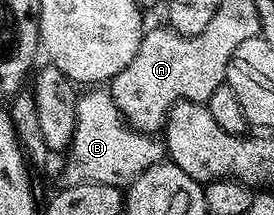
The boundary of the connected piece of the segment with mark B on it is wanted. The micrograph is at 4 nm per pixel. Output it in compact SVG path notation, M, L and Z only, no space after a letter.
M91 88L86 92L88 94L79 94L77 124L65 154L67 167L63 174L70 185L100 182L123 188L141 172L145 172L145 168L164 161L164 143L158 137L142 134L128 126L110 92L103 88Z

